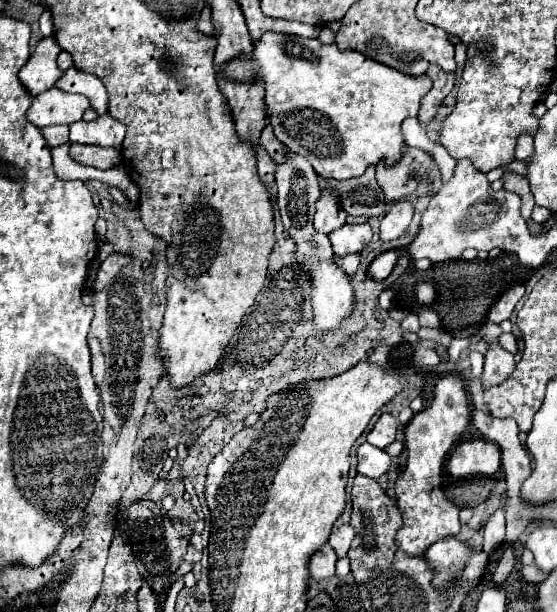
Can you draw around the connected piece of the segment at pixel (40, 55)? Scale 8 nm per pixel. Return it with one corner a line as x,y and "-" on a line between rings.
44,37
36,45
34,55
20,69
18,77
30,97
36,97
36,95
48,91
50,87
54,87
54,81
62,75
62,71
56,65
56,57
60,51
62,49
54,37

